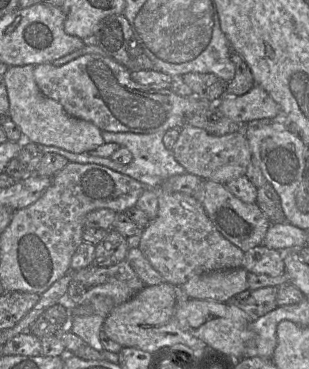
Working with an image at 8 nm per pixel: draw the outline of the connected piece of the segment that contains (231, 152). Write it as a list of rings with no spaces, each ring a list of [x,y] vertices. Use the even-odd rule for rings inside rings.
[[[184,124],[173,147],[173,155],[187,173],[204,180],[225,185],[228,181],[245,175],[252,153],[247,138],[238,132],[225,135],[213,135],[202,128]]]

